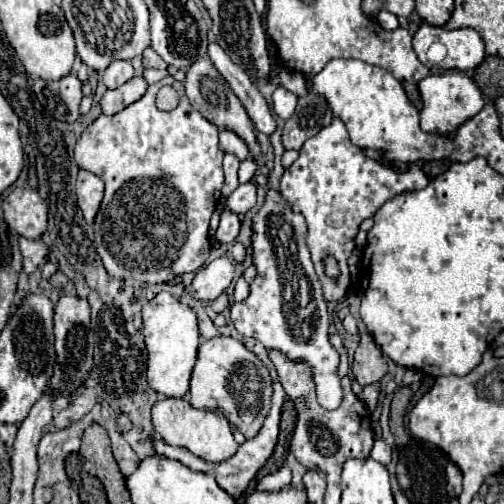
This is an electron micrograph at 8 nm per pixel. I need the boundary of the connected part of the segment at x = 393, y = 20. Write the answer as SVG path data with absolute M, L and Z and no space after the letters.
M381 10L381 12L379 12L377 22L379 22L383 28L387 28L387 30L393 30L393 28L397 28L397 26L399 26L397 16L393 16L393 14L391 14L391 12L387 12L387 10Z

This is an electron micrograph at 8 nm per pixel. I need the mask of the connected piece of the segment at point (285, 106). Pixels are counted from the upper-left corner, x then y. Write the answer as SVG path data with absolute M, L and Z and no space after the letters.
M281 86L273 92L273 110L279 118L289 120L295 112L295 106L297 106L297 96L293 96L293 92L289 92Z

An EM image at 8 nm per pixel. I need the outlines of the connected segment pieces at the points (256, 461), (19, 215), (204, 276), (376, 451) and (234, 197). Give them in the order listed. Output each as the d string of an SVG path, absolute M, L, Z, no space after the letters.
M273 380L273 400L271 400L271 410L269 410L269 416L265 418L265 424L261 426L261 432L257 432L257 436L249 438L245 444L239 446L239 450L225 462L205 462L201 460L199 456L193 456L189 450L185 448L177 448L177 446L171 446L171 444L165 444L157 434L151 434L151 442L153 442L153 448L159 456L165 456L165 458L173 458L173 460L179 460L183 462L185 466L193 468L193 470L199 470L199 472L205 472L205 474L211 474L217 484L227 490L233 498L239 498L249 482L255 478L255 474L259 472L259 468L265 464L265 460L271 456L275 444L277 444L277 434L279 434L279 418L281 418L281 406L283 406L283 400L285 400L285 390L281 388L281 384L277 380Z
M29 186L13 188L1 208L7 226L25 238L37 240L47 230L47 204Z
M217 258L195 274L187 290L195 300L213 302L229 288L231 280L233 280L233 262L227 258Z
M375 440L375 446L371 450L371 458L377 460L379 464L387 466L391 462L391 448L383 440Z
M251 180L243 186L235 188L227 198L221 198L217 212L229 210L233 214L245 214L255 206L255 196L257 196L257 184Z

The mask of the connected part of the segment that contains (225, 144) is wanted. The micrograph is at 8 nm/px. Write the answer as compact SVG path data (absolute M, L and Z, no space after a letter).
M229 130L219 132L219 148L221 148L223 152L235 154L239 160L247 160L247 158L249 158L249 148L247 148L247 144L245 144L237 134L233 134L233 132L229 132Z

